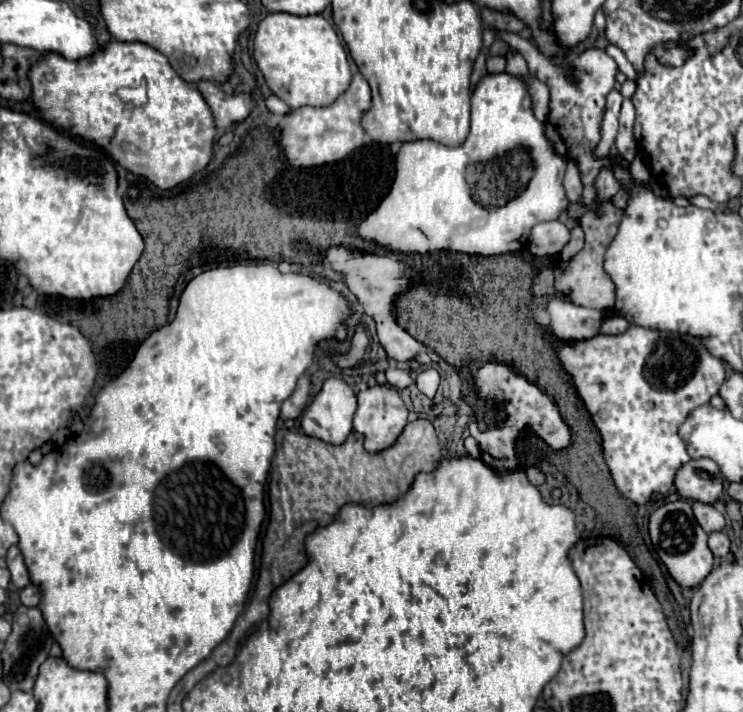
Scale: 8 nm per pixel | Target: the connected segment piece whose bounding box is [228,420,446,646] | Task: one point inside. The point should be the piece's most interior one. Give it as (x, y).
(316, 479)

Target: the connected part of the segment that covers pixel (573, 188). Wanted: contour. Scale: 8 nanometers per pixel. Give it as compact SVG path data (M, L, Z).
M568 160L564 188L566 188L566 196L568 196L570 202L580 202L582 200L584 182L582 182L582 176L580 176L580 168L576 168L576 160Z

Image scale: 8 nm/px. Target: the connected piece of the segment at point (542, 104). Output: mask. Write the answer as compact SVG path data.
M530 78L526 80L526 84L530 86L530 96L532 96L532 108L534 108L534 116L544 122L548 118L548 100L550 100L550 88L536 80L536 78Z

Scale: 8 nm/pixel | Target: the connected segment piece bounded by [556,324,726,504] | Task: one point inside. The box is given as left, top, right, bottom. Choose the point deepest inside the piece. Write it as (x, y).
(639, 386)

